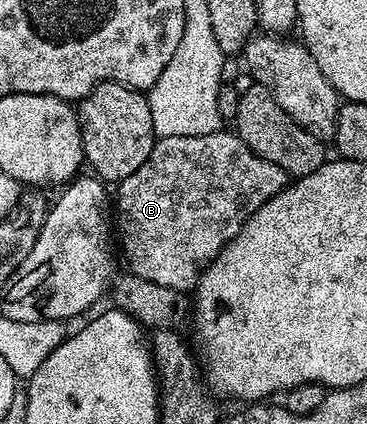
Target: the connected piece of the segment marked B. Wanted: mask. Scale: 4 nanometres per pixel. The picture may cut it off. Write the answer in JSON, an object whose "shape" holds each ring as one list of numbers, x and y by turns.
{"shape":[[228,129,200,135,194,139,157,139,151,149,151,157,147,157,147,161,143,161,143,165,139,165,139,169,135,169,135,173,131,173,131,175,133,179,141,179,141,183,127,183,121,180,116,188,116,191,118,190,117,203,115,199,115,227,118,232,121,230,121,247,125,250,126,261,129,262,128,270,141,278,146,278,150,285,167,286,180,293,192,292,196,288,197,280,201,278,201,272,208,267,209,262,233,240,233,236,241,232,245,222,262,205,271,201,271,197,275,197,275,193,279,193,287,186,286,173,283,169,279,169,279,165,271,165,271,161,263,161,263,157,259,157,254,151,247,149,245,142]]}

